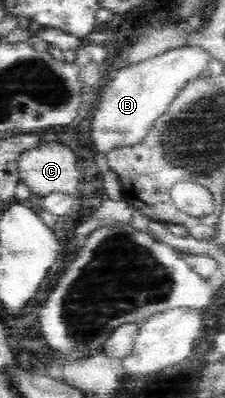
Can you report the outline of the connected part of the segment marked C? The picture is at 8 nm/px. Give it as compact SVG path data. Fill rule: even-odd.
M42 139L34 147L24 150L18 156L17 170L19 180L31 191L36 204L50 193L66 193L78 197L76 189L82 182L83 176L78 170L78 157L74 149L62 141L58 143Z

